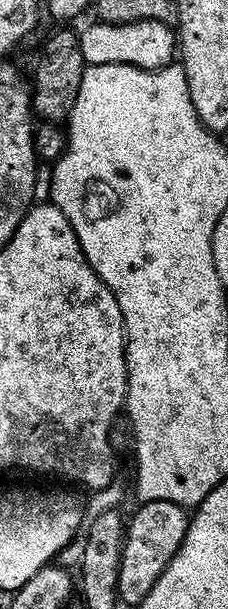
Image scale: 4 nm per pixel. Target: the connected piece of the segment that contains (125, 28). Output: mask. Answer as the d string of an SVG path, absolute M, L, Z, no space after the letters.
M138 20L128 24L94 21L80 32L79 50L87 66L122 64L144 70L163 69L173 62L178 47L175 30L160 20Z

